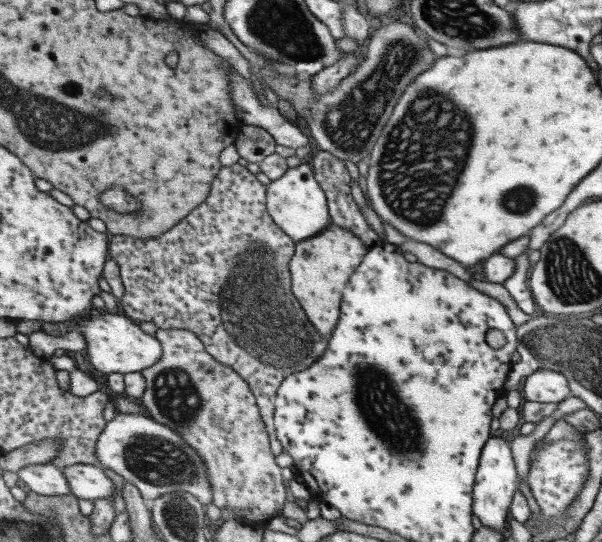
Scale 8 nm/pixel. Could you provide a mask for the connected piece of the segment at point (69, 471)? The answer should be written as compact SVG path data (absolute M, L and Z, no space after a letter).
M81 463L63 468L63 473L77 496L92 502L99 498L113 498L117 494L117 484L107 476L104 467L91 463Z

